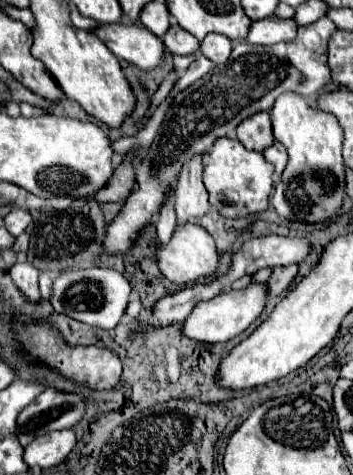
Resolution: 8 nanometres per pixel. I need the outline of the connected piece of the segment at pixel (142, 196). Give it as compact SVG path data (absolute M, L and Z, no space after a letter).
M321 17L311 25L297 29L297 37L287 43L275 45L251 45L235 43L231 59L227 65L215 65L205 77L187 87L179 97L175 97L167 117L143 161L137 167L137 191L131 193L123 211L109 225L105 237L105 253L125 253L133 247L137 233L151 221L153 211L161 207L167 189L179 175L179 169L195 153L207 155L219 135L229 135L243 119L259 111L269 111L275 99L285 93L299 93L307 99L317 97L325 85L331 83L331 73L327 69L327 41L335 25Z

